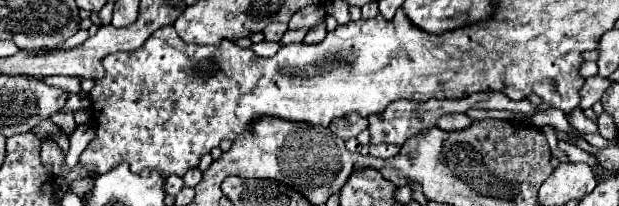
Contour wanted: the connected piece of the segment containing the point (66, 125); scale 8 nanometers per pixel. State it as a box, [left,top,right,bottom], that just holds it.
[51,112,75,136]

